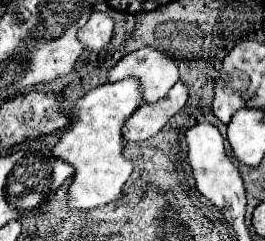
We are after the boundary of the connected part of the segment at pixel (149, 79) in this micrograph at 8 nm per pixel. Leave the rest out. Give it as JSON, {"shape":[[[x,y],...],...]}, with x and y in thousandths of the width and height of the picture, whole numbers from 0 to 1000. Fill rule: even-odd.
{"shape":[[[558,191],[475,224],[408,299],[408,340],[445,340],[468,324],[528,332],[543,423],[589,423],[596,407],[619,407],[634,373],[679,332],[664,257]]]}

